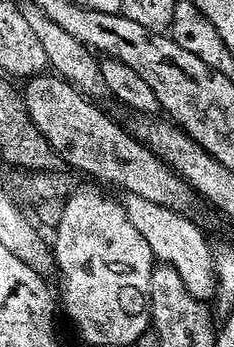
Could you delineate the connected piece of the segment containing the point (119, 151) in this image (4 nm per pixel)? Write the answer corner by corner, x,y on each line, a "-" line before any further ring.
38,75
35,77
30,77
28,80
24,82
25,89
23,87
23,98
25,100
25,107
27,111
27,115
30,116
31,122
34,123
35,127
39,129
43,138
47,139
47,143
51,145
51,147
61,156
67,163
69,167
74,169
77,168
79,172
86,173
89,177
94,177
97,181
106,181
109,185
114,185
117,189
125,189
124,192
126,194
134,193
135,195
139,195
139,199
147,199
149,203
159,203
159,207
167,207
171,211
175,211
176,213
184,213
188,214
189,204
192,203
193,199
195,201
195,193
193,189
190,188
190,185
185,180
182,180
176,173
173,172
169,166
165,165
164,162
160,160
150,151
150,149
146,148
145,145
141,144
140,141
137,140
136,137
133,136
132,132
128,128
124,129
123,126
120,125
119,122
115,121
113,118
108,117
107,114
104,113
103,110
100,109
100,104
94,103
90,98
86,97
85,94
78,91
71,83
67,83
63,80
62,77
58,77
56,75

